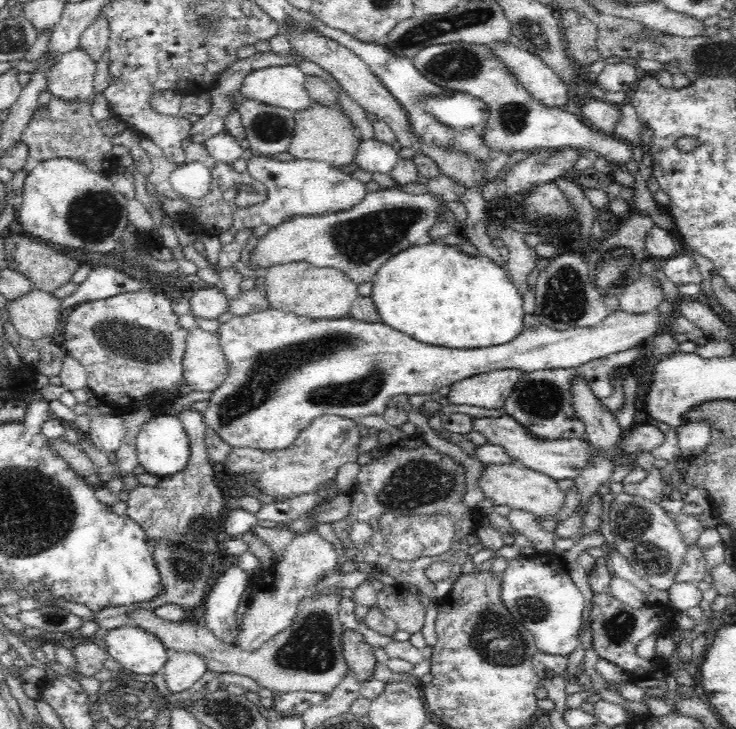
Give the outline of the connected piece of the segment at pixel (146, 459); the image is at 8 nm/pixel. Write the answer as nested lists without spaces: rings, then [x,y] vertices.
[[[158,414],[144,423],[136,438],[136,455],[146,473],[158,477],[172,477],[184,470],[191,458],[191,445],[180,418]]]

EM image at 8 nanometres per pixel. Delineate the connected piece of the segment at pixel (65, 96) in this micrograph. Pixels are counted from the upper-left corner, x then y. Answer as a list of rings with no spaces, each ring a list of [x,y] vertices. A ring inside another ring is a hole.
[[[79,46],[61,54],[47,78],[51,98],[64,102],[78,102],[95,96],[93,79],[96,63]]]

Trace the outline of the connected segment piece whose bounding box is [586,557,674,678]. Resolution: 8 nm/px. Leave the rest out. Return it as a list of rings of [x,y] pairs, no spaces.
[[[604,557],[596,559],[592,569],[587,572],[588,582],[593,592],[593,607],[591,609],[590,622],[592,628],[592,648],[598,656],[608,662],[620,666],[622,670],[628,670],[636,676],[646,678],[648,672],[655,672],[661,668],[661,664],[650,666],[650,662],[642,660],[636,652],[636,646],[640,640],[648,638],[650,634],[662,635],[669,632],[674,623],[671,608],[665,605],[649,604],[646,608],[632,608],[620,602],[609,590],[610,575],[606,571]]]

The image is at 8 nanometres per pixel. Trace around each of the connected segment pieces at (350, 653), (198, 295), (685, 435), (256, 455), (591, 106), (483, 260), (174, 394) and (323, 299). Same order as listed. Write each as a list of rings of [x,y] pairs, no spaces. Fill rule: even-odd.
[[[349,628],[342,630],[342,649],[349,670],[353,672],[354,678],[360,683],[373,678],[376,658],[373,646],[366,643],[362,634]]]
[[[221,286],[200,288],[193,292],[189,299],[190,312],[195,318],[206,320],[222,319],[227,316],[229,299],[224,295]]]
[[[706,420],[682,423],[677,433],[681,458],[688,462],[702,455],[706,446],[712,442],[711,424]]]
[[[335,415],[318,416],[315,420],[312,420],[312,423],[305,430],[300,432],[296,441],[289,448],[263,452],[256,449],[234,447],[224,465],[235,475],[246,477],[246,479],[252,481],[254,487],[262,489],[262,493],[272,500],[275,498],[280,498],[280,500],[294,499],[302,494],[316,492],[318,488],[326,486],[332,478],[335,478],[344,464],[356,462],[360,454],[358,453],[358,444],[361,440],[359,430],[360,425],[357,420]]]
[[[604,99],[584,100],[584,104],[580,108],[579,118],[593,129],[614,134],[614,126],[620,120],[620,108],[616,106],[616,103],[609,103]]]
[[[438,241],[416,244],[386,260],[373,277],[371,297],[381,322],[434,347],[476,349],[500,346],[514,340],[525,329],[522,294],[507,271],[486,256],[468,256],[456,245]]]
[[[152,289],[124,292],[104,300],[91,300],[78,304],[65,319],[64,343],[67,354],[79,360],[86,368],[88,388],[94,390],[100,402],[112,404],[118,410],[135,410],[140,406],[174,404],[180,396],[183,379],[183,356],[187,330],[178,323],[172,311],[172,300],[165,293]]]
[[[296,261],[268,267],[263,274],[264,295],[270,307],[310,319],[348,318],[352,303],[359,297],[357,284],[336,268],[316,268]]]

